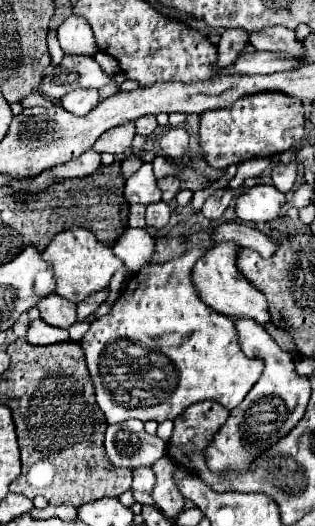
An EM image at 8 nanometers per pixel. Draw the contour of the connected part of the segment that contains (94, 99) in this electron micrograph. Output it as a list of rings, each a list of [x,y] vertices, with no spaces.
[[[75,89],[61,97],[61,105],[75,115],[89,113],[93,107],[97,107],[97,103],[99,103],[99,95],[93,89]]]

